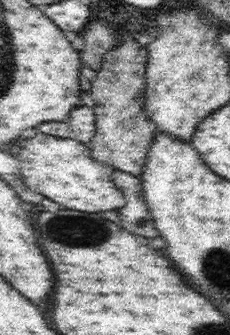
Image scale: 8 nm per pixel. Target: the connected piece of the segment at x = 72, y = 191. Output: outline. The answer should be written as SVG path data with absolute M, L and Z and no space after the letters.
M37 133L33 139L25 143L19 157L21 157L21 175L27 187L53 199L55 203L61 203L67 209L97 213L121 209L125 205L123 193L113 183L115 169L95 161L91 157L89 147L85 147L77 139L59 139L53 135L47 137L43 133Z

